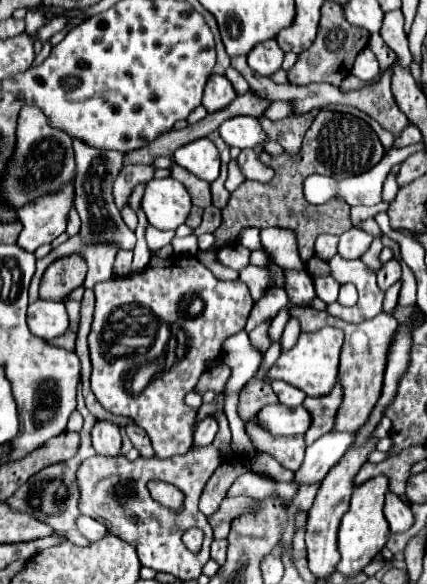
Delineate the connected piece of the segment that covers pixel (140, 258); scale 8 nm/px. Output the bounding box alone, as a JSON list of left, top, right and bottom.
[121,209,149,277]

